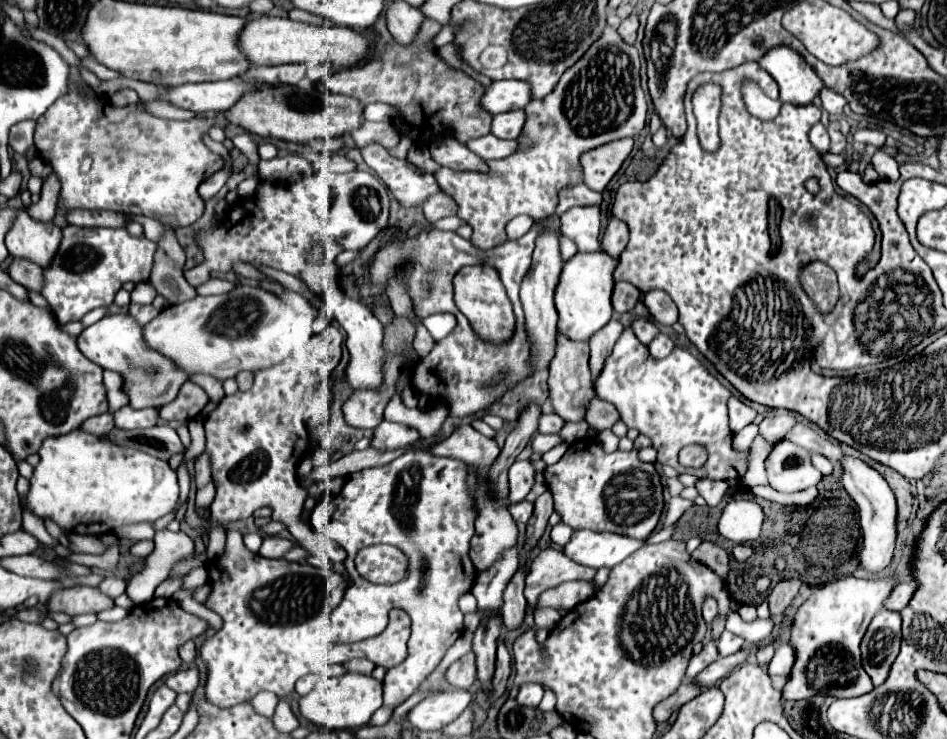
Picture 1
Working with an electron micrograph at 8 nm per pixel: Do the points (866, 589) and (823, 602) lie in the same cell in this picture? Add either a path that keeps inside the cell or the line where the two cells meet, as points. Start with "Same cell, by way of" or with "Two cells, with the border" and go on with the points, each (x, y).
Same cell, by way of (832, 613)

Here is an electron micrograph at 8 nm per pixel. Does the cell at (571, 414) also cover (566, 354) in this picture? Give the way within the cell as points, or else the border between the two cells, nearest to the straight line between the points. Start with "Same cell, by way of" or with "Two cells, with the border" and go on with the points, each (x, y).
Same cell, by way of (558, 402)

